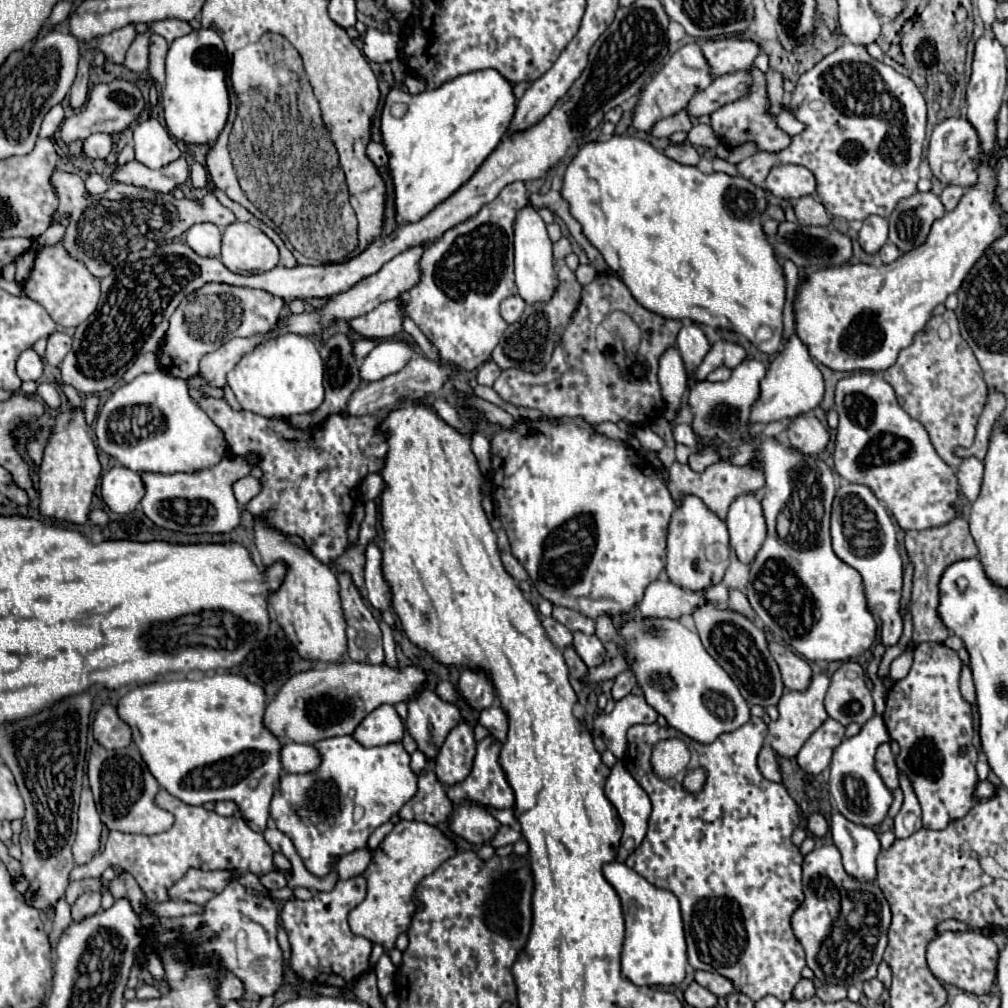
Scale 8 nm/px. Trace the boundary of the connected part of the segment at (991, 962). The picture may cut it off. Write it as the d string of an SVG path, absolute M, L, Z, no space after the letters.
M946 931L940 933L930 945L928 945L928 967L930 971L946 985L956 985L962 991L974 993L974 995L986 995L990 993L994 985L996 975L996 961L998 961L1000 947L982 933L958 933L958 931Z

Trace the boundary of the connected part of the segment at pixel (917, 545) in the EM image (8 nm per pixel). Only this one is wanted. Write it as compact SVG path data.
M954 519L942 527L926 529L926 531L906 531L906 551L908 559L914 565L914 577L912 577L912 601L910 601L910 613L912 613L912 625L914 625L914 645L922 641L936 641L944 643L948 637L948 629L942 625L936 607L938 607L938 581L948 565L960 559L976 557L978 549L976 543L968 531L966 519Z

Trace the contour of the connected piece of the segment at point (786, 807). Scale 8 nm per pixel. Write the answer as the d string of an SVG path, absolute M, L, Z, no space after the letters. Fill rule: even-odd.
M752 717L744 727L722 733L714 743L704 745L692 741L674 727L660 727L658 723L630 727L624 767L648 793L652 801L652 815L644 841L628 855L626 865L636 869L652 885L668 889L678 897L688 943L688 961L694 969L712 971L730 979L736 991L748 995L752 1001L766 995L790 1001L792 989L802 979L800 973L806 967L804 949L790 927L790 915L804 899L800 883L804 857L790 839L792 831L798 827L798 805L782 783L764 779L756 765L766 731L768 725L760 717ZM670 737L694 745L700 755L700 765L706 767L706 785L696 795L688 793L682 785L662 781L652 771L652 747Z

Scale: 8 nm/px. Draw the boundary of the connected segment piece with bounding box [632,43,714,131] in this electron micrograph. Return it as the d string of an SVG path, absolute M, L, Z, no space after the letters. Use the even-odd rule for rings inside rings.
M688 43L682 49L678 49L670 61L662 67L662 71L658 71L658 75L646 85L646 89L642 91L640 99L634 105L634 119L632 119L632 127L636 127L638 131L650 131L650 127L660 121L666 119L682 109L688 107L690 99L698 93L704 91L710 83L714 81L714 75L710 73L710 65L700 49L698 43Z

